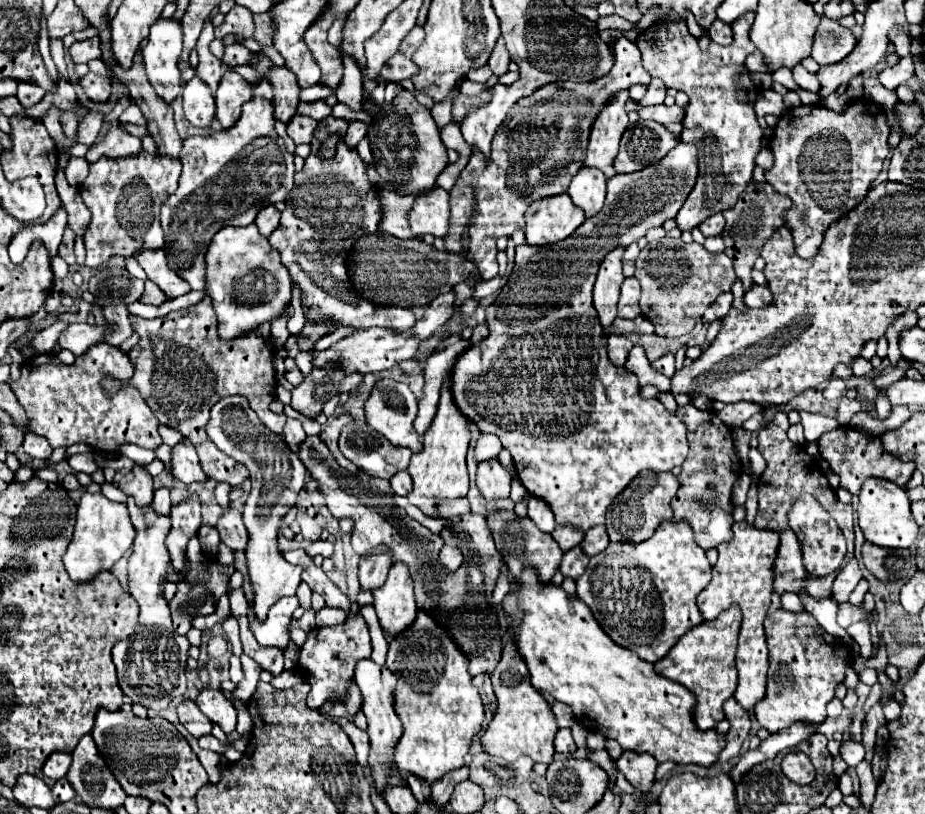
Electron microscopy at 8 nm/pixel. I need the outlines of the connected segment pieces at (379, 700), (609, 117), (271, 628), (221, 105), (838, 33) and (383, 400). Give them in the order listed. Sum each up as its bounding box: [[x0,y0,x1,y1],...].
[[355,659,405,793],[585,91,629,177],[249,597,299,649],[215,67,253,129],[811,17,855,65],[365,377,421,451]]

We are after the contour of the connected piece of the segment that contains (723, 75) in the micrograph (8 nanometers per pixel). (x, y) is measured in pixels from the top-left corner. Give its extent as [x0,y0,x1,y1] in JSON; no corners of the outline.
[637,11,763,231]

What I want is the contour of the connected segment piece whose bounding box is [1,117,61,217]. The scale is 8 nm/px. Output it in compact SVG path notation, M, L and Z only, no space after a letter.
M11 117L9 123L11 123L11 141L13 141L13 147L5 149L1 153L1 163L5 167L5 177L9 181L15 181L15 179L27 177L27 175L35 175L39 179L43 191L45 191L47 202L47 207L41 217L52 217L57 209L61 207L61 199L59 199L55 183L53 183L55 171L57 171L57 147L55 147L55 141L49 137L45 125L39 119Z

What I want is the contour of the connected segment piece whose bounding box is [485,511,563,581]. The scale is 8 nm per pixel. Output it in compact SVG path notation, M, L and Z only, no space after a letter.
M493 511L487 517L487 525L493 533L495 545L499 549L499 553L503 555L505 563L509 565L509 571L515 579L519 579L519 573L523 567L535 567L539 571L541 581L549 581L553 577L553 573L559 569L561 563L561 547L557 545L557 541L551 537L551 533L543 533L533 521L531 517L519 517L515 511Z

